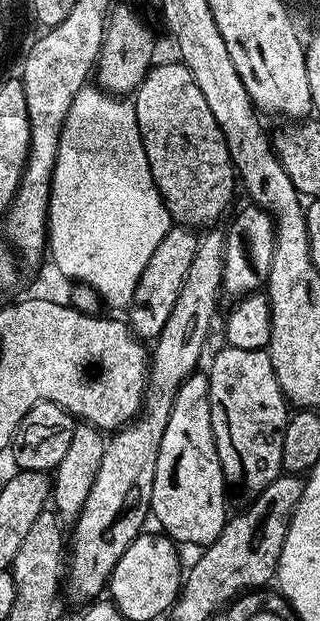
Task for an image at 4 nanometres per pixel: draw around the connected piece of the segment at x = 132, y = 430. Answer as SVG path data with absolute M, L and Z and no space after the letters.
M219 225L212 226L199 235L197 253L193 253L193 262L189 265L189 273L181 284L181 293L177 293L173 313L169 313L161 333L154 339L149 351L147 389L143 392L142 408L131 422L120 427L106 440L105 453L101 453L101 461L97 465L93 485L85 497L85 505L70 528L69 558L65 563L65 595L76 599L79 603L86 604L88 601L98 600L102 596L99 595L102 591L104 594L117 561L121 561L121 553L125 553L125 549L133 545L133 541L144 530L143 522L151 515L153 477L157 474L157 453L161 437L165 437L165 425L169 425L169 413L173 413L177 389L200 366L199 358L203 355L203 346L207 343L207 334L210 333L211 322L215 319L215 309L219 305L219 299L221 300L226 236L226 230Z

